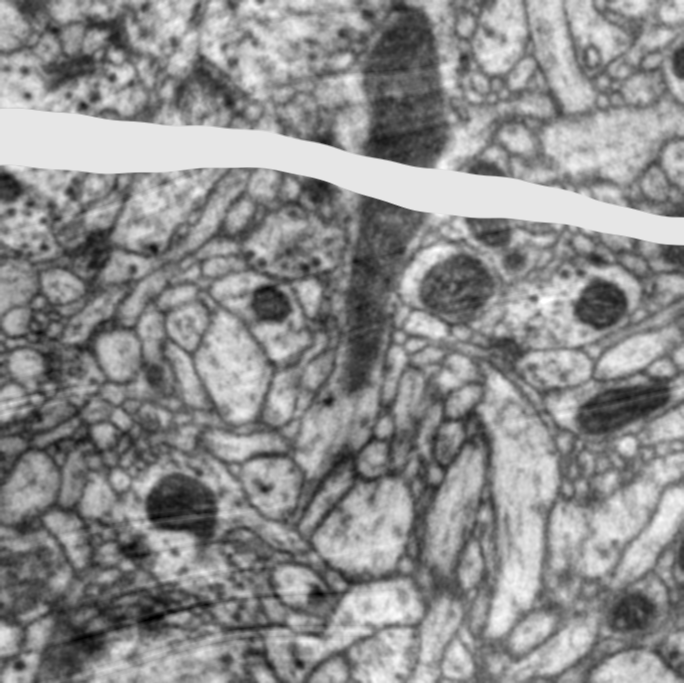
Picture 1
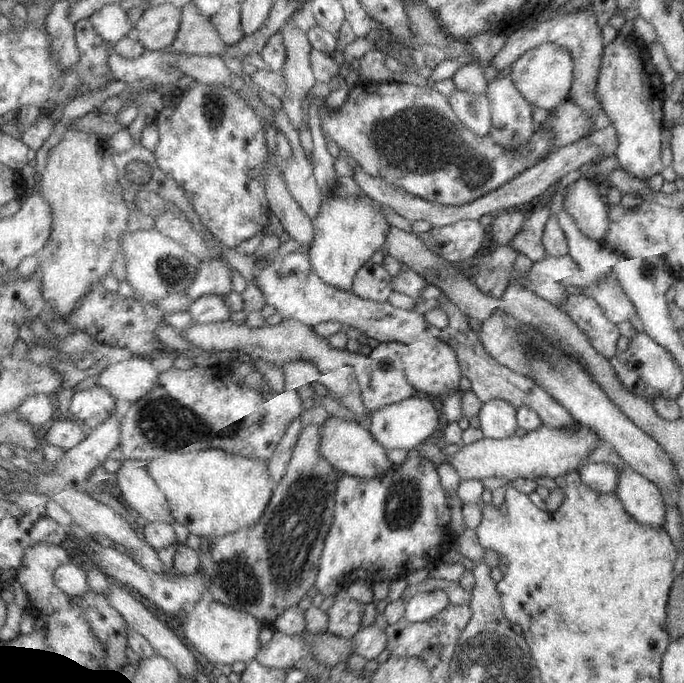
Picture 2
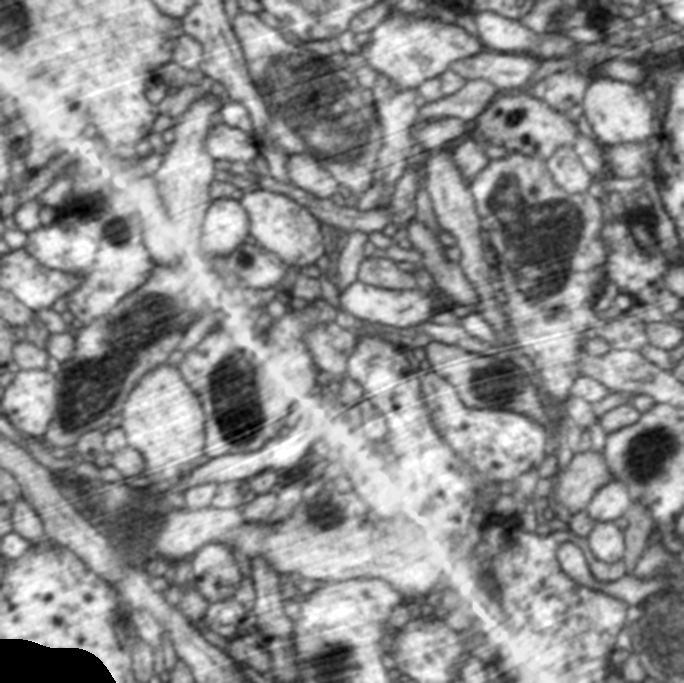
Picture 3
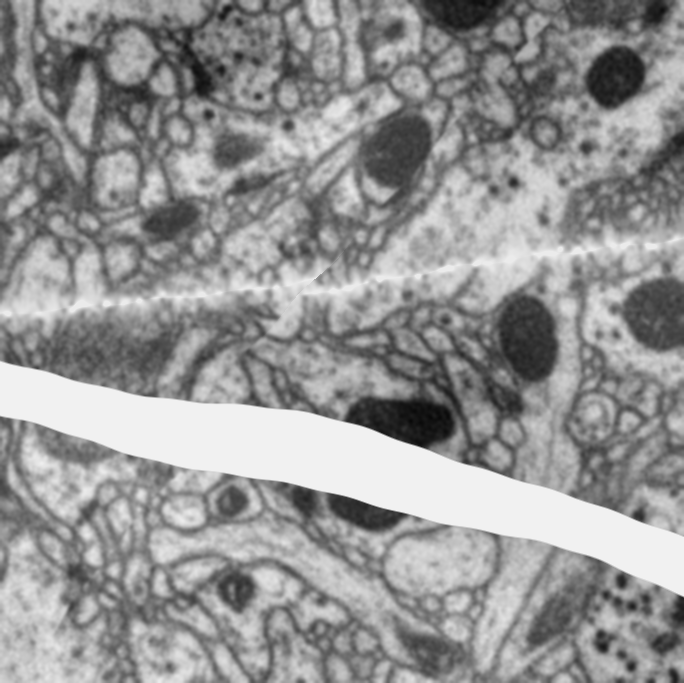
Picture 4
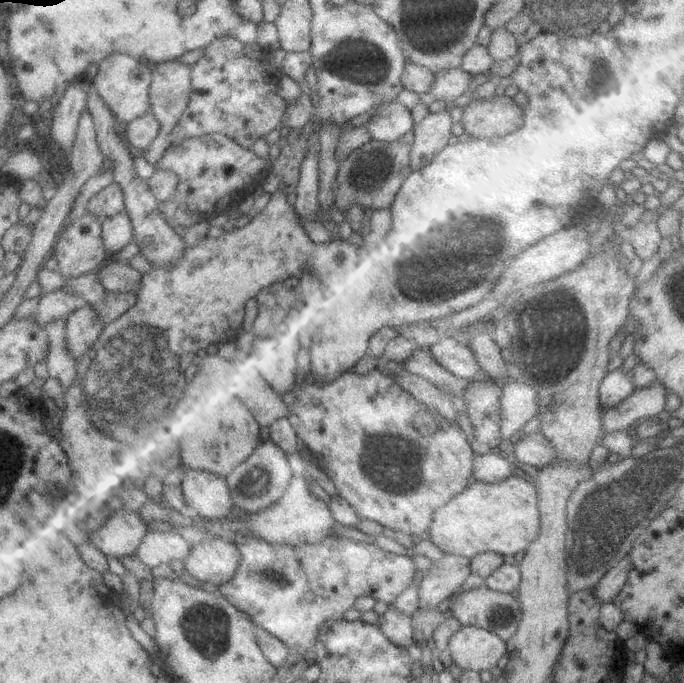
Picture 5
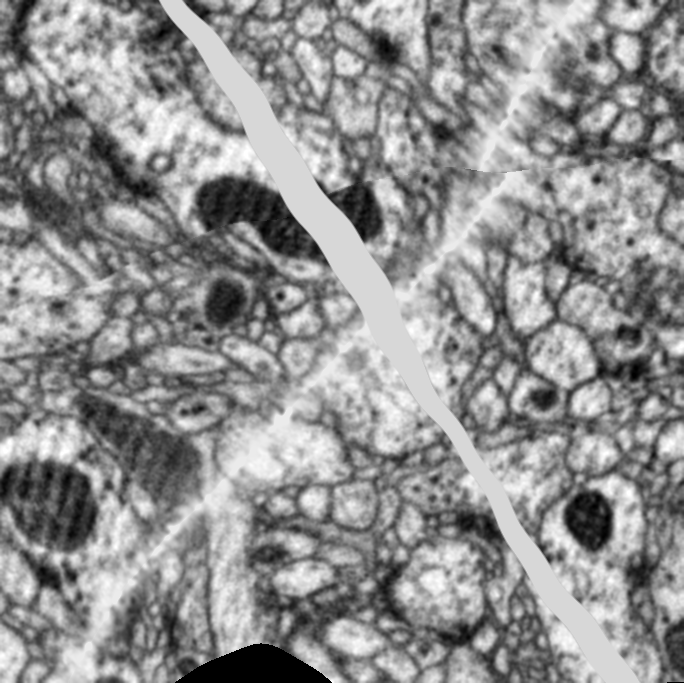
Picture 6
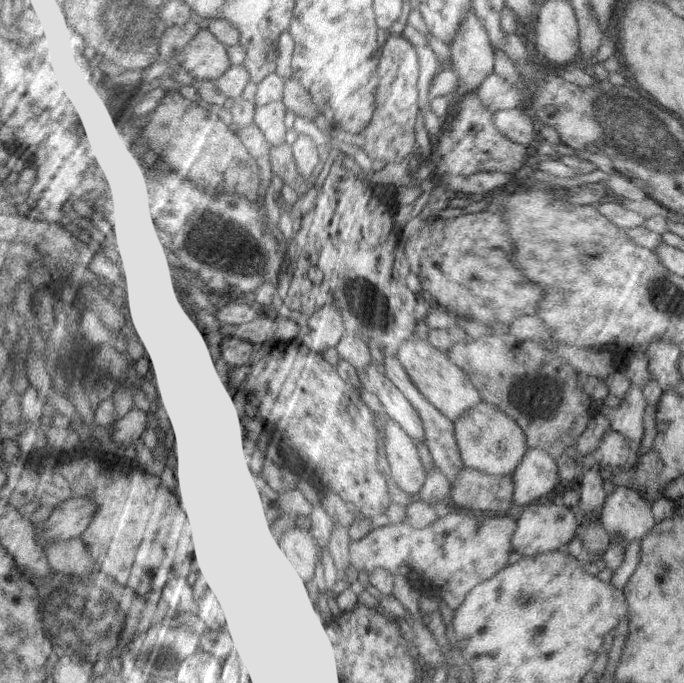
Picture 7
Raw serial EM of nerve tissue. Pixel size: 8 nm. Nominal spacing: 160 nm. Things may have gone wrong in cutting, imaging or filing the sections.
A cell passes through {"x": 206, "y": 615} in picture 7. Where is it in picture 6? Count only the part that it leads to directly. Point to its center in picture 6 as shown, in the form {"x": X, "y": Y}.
{"x": 315, "y": 500}

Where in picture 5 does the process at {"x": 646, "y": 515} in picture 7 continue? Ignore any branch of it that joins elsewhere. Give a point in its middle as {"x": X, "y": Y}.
{"x": 122, "y": 536}

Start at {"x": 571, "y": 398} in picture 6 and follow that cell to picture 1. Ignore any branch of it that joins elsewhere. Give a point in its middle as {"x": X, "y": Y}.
{"x": 272, "y": 485}

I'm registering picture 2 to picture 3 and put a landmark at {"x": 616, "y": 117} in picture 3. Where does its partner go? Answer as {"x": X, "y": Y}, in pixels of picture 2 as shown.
{"x": 530, "y": 72}

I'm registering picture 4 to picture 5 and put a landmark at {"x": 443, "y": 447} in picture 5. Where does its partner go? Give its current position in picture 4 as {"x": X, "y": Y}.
{"x": 435, "y": 424}

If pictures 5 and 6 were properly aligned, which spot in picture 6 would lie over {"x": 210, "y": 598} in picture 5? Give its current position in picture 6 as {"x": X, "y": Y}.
{"x": 586, "y": 490}

